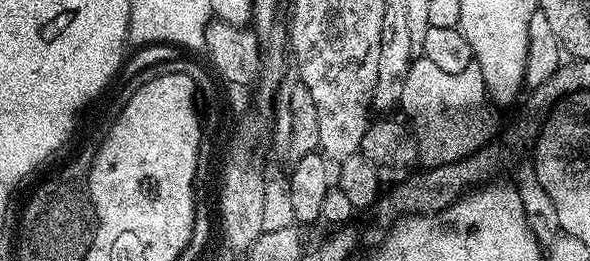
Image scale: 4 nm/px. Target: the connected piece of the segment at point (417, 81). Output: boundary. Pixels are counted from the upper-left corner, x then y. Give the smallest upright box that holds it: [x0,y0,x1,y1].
[400,56,488,166]

